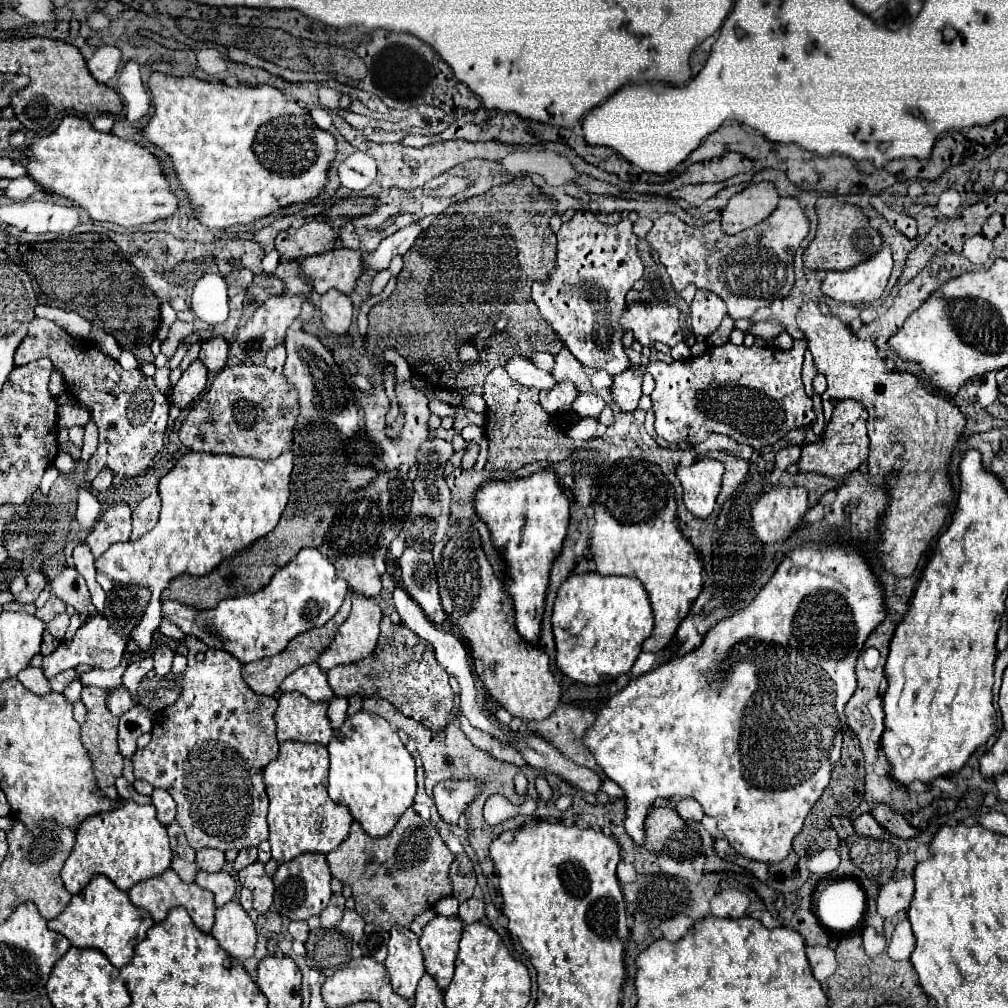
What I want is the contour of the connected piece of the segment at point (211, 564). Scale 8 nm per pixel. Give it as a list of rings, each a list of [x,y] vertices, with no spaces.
[[[293,443],[271,461],[257,461],[251,457],[233,455],[213,455],[213,453],[193,453],[183,455],[177,465],[159,481],[159,495],[163,499],[161,515],[157,525],[137,541],[113,545],[101,559],[95,561],[97,571],[105,573],[119,583],[137,583],[151,589],[151,603],[159,603],[161,591],[173,577],[183,573],[207,575],[223,559],[245,549],[255,539],[265,537],[275,529],[279,517],[289,499],[289,481],[293,471]]]

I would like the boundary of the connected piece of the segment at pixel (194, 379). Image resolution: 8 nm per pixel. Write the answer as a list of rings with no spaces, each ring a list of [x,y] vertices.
[[[197,359],[189,365],[189,369],[185,369],[179,383],[173,387],[175,405],[181,407],[181,409],[189,407],[195,401],[195,397],[205,389],[205,383],[207,383],[207,369]]]

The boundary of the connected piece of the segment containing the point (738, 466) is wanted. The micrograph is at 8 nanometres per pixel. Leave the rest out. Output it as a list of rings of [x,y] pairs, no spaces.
[[[715,453],[715,455],[709,455],[713,459],[719,459],[723,465],[725,465],[725,475],[723,475],[723,487],[721,487],[721,493],[719,493],[719,499],[717,503],[723,505],[725,499],[739,487],[739,483],[745,479],[747,471],[749,471],[749,461],[745,459],[739,459],[735,455],[729,455],[729,453]]]

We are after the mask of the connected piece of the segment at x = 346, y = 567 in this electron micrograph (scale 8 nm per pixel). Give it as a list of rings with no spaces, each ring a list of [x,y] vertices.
[[[339,557],[335,561],[337,575],[349,583],[355,593],[377,597],[381,591],[381,577],[371,557]]]

